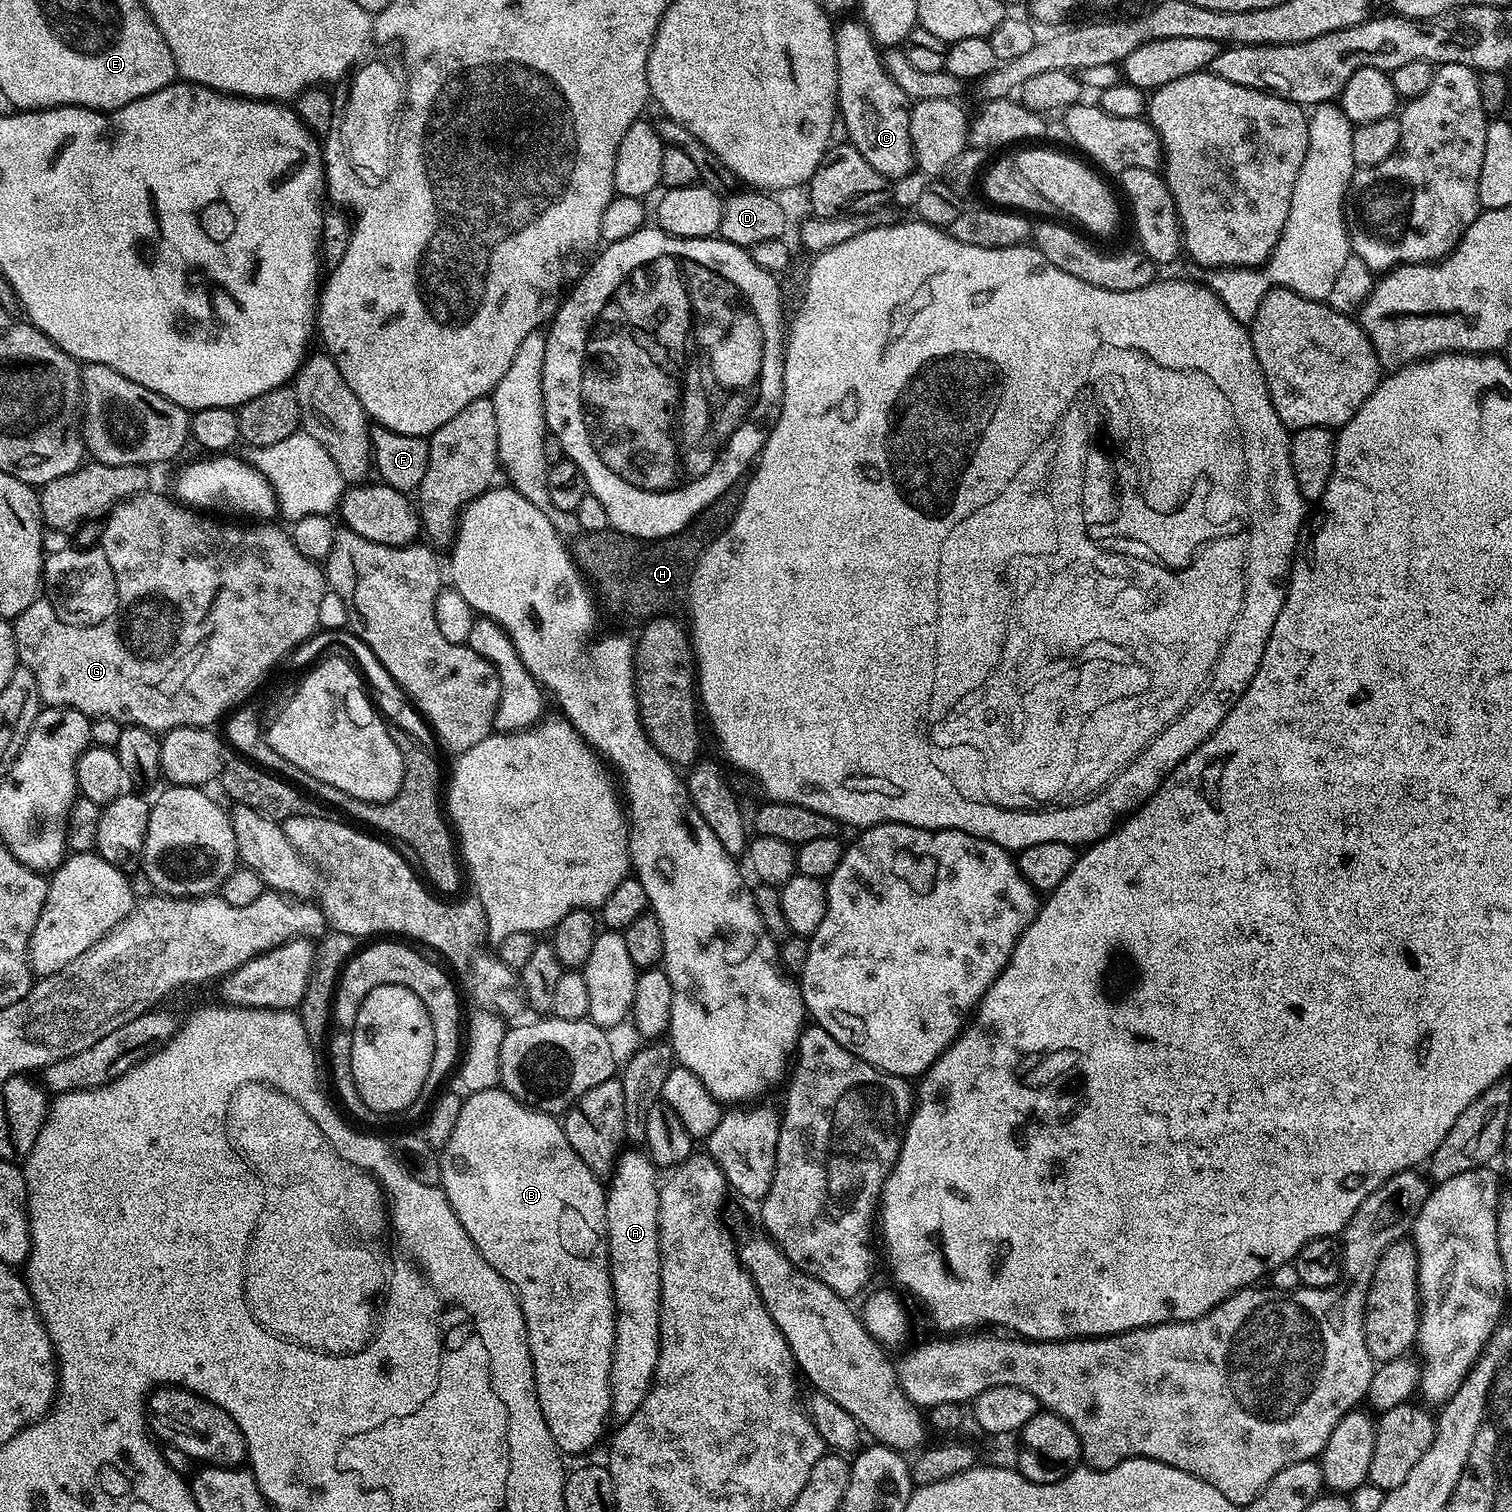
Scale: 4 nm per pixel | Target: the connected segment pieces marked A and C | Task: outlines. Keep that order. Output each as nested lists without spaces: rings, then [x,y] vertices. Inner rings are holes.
[[[624,1150],[620,1153],[620,1159],[616,1161],[616,1167],[611,1173],[610,1181],[606,1188],[606,1222],[608,1223],[608,1272],[612,1276],[612,1293],[616,1303],[616,1337],[614,1338],[614,1350],[612,1351],[612,1411],[613,1417],[617,1416],[617,1421],[629,1420],[638,1410],[638,1406],[646,1398],[648,1388],[652,1384],[652,1379],[658,1366],[658,1354],[660,1353],[660,1235],[658,1234],[658,1206],[660,1205],[660,1190],[658,1187],[658,1169],[647,1155],[640,1150]]]
[[[859,19],[837,23],[836,73],[838,86],[838,116],[848,131],[847,139],[889,182],[908,176],[916,168],[916,155],[912,152],[910,138],[910,114],[912,109],[906,94],[886,74],[881,49],[868,32],[868,27]]]

